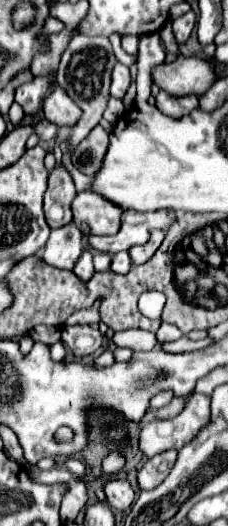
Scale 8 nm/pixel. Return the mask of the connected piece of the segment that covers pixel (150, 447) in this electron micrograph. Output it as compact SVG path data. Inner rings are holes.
M193 392L185 410L169 420L155 418L141 430L139 448L147 458L161 454L163 450L181 450L191 442L203 426L209 422L209 396Z

